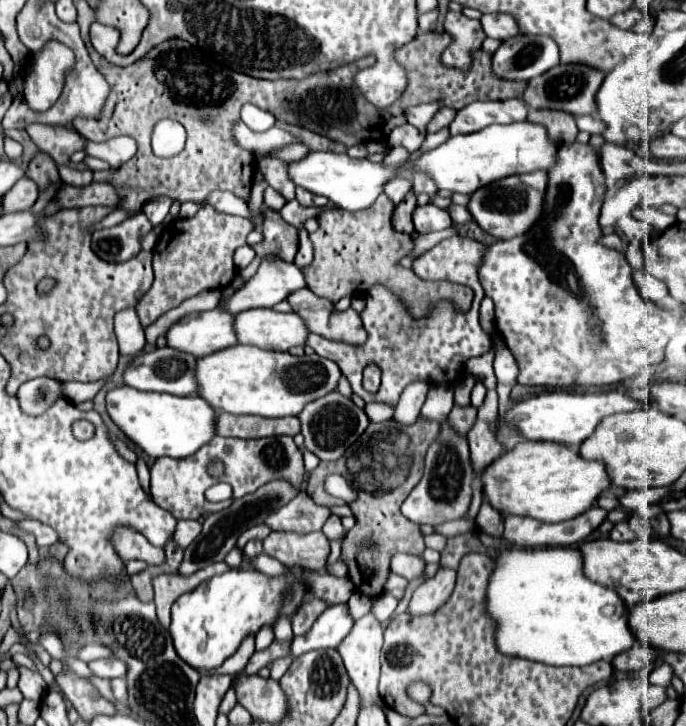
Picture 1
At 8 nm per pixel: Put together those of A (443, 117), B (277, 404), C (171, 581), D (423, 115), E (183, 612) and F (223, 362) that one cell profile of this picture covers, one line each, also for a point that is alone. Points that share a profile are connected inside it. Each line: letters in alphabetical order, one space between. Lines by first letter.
A
B F
C
D
E

